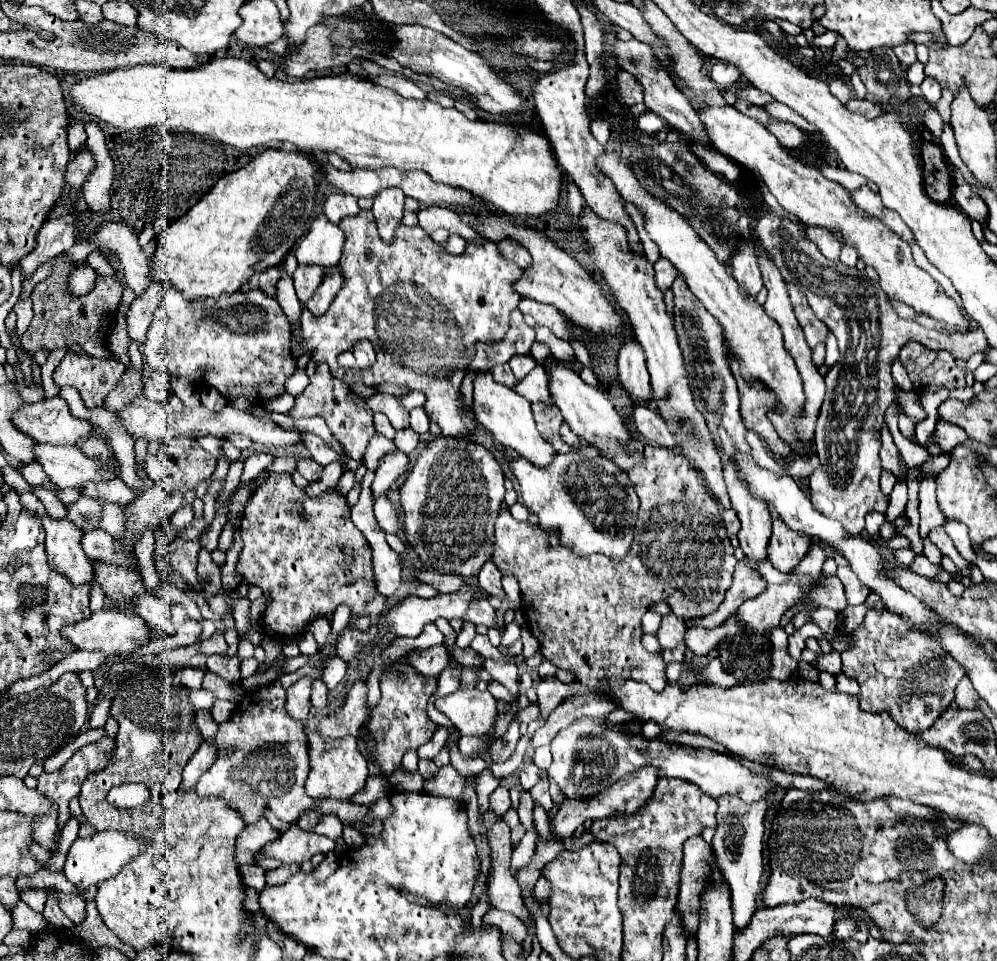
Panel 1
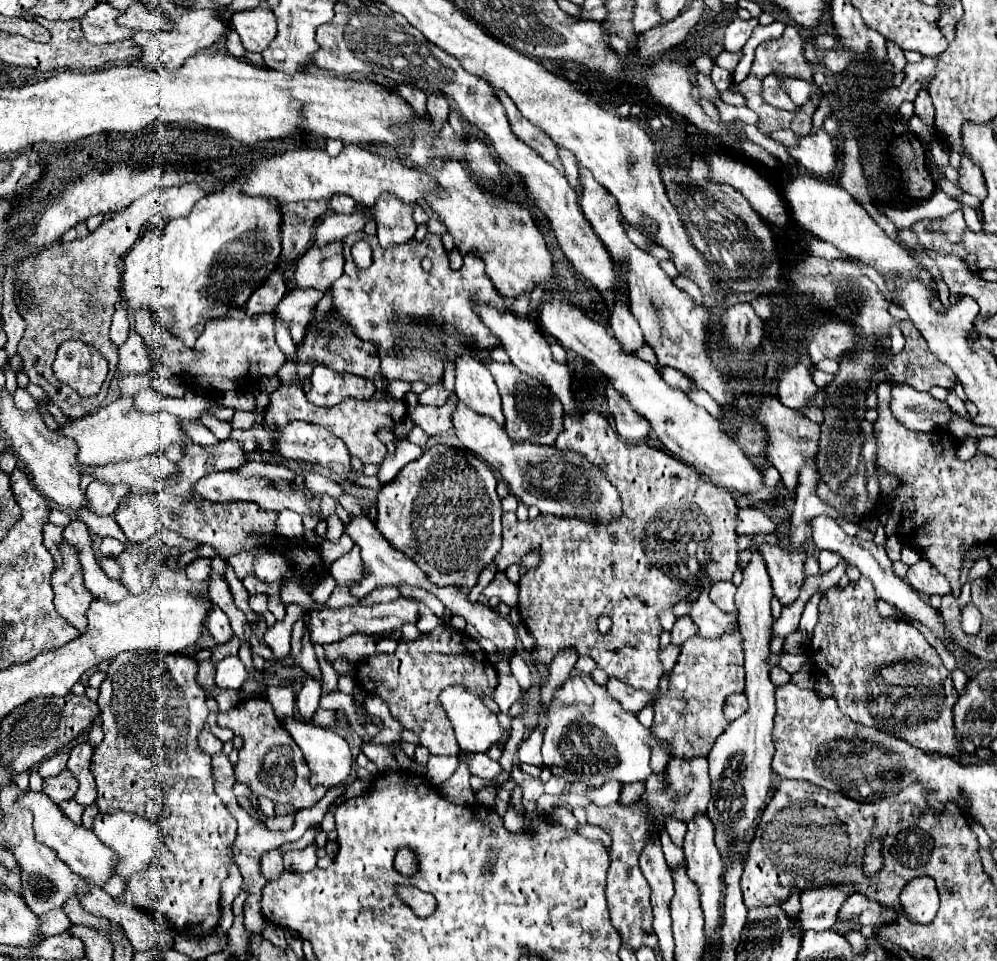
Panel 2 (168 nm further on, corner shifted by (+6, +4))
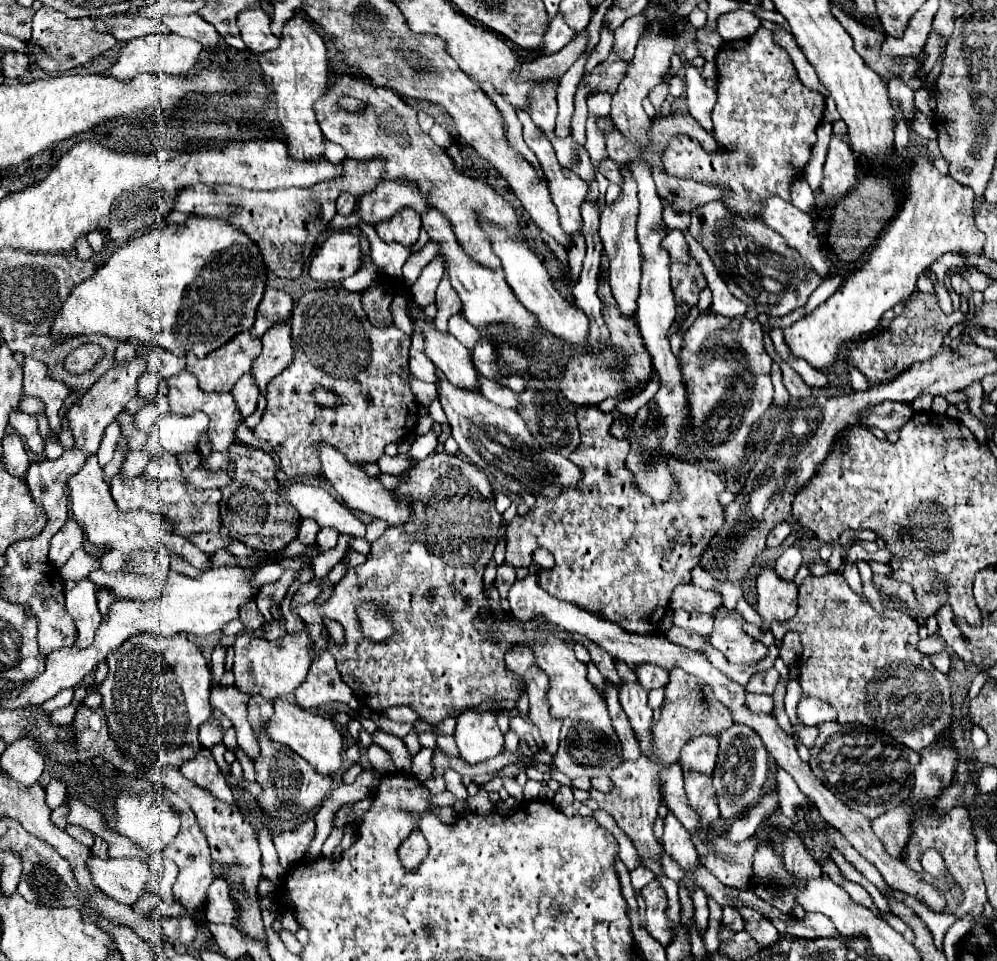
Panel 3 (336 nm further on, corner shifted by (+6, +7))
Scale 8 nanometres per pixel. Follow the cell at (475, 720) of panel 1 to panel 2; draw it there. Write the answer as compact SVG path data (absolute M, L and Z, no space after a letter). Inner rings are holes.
M450 686L440 694L440 702L454 726L454 732L456 732L462 752L468 752L468 754L488 752L496 742L500 742L502 726L498 722L498 716L494 712L490 712L476 694L468 692L464 686Z

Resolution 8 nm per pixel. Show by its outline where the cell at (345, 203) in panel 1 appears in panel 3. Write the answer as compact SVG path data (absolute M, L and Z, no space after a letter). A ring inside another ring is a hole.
M340 193L336 209L340 215L352 215L352 209L356 205L356 197L352 193Z

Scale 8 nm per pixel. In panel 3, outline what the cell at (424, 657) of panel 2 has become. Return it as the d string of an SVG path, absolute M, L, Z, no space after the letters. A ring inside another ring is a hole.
M428 455L424 461L412 465L400 475L400 485L394 489L394 495L408 497L410 519L402 525L390 525L384 535L372 543L366 563L348 569L342 581L334 585L334 591L324 605L310 607L308 603L298 609L298 615L304 619L314 641L314 649L332 651L342 679L352 687L354 695L374 711L406 705L412 707L420 719L436 725L450 715L458 715L464 705L478 707L488 699L518 701L518 689L524 683L504 665L504 649L516 641L526 643L528 639L524 631L520 625L494 621L492 625L502 631L502 635L496 643L490 643L482 639L472 627L472 619L480 613L480 609L488 609L482 593L482 575L492 559L502 523L502 515L494 507L494 491L488 477L480 473L476 465L456 459L454 455L448 455L448 459L442 461L436 461L434 455ZM366 601L372 601L390 613L396 625L396 635L386 643L374 643L362 637L356 609ZM322 617L342 623L346 633L342 647L334 645L330 637L322 635Z

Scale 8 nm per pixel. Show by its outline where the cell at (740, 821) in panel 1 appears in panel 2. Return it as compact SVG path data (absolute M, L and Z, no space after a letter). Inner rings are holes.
M756 546L752 550L752 560L744 570L744 580L736 592L736 608L738 608L738 624L744 636L744 668L746 668L746 686L744 694L748 698L748 710L734 720L718 738L714 748L708 754L710 762L710 780L712 780L712 798L708 802L708 816L716 828L716 846L724 858L730 856L730 844L734 838L742 838L750 832L752 824L764 810L770 774L772 774L772 720L776 714L774 700L774 684L770 680L772 664L768 664L770 656L770 630L772 630L772 586L768 580L768 572L760 558Z

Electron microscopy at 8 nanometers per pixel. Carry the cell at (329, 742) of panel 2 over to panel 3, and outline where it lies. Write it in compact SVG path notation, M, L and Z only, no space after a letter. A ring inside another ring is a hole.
M288 699L274 701L274 715L270 717L268 735L272 741L288 745L292 751L296 751L300 757L304 757L322 775L334 777L342 767L342 747L344 745L342 745L342 735L336 729L334 721L320 713L306 711Z

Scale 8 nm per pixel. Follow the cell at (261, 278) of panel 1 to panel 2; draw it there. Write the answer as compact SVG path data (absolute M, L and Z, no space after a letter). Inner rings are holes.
M272 272L272 276L268 276L268 280L246 302L246 314L260 316L260 314L274 312L276 304L284 298L284 294L286 294L286 284L280 272Z

